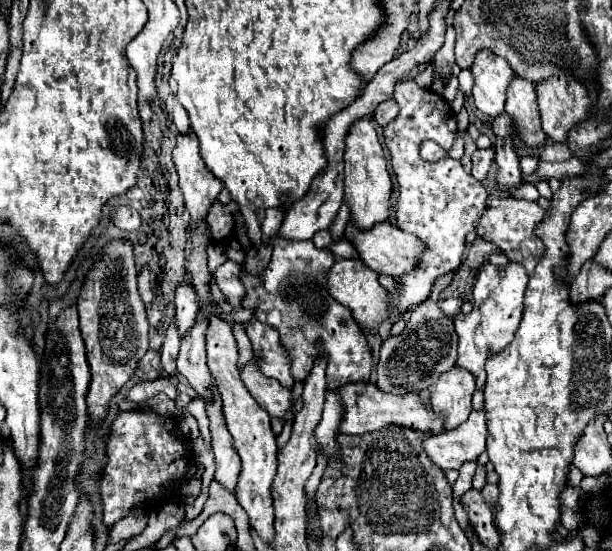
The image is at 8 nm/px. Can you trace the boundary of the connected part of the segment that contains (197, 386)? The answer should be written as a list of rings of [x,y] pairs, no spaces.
[[[206,308],[198,312],[196,326],[192,328],[190,336],[182,340],[180,354],[178,354],[178,372],[188,378],[190,386],[198,392],[198,396],[206,402],[214,400],[212,388],[214,380],[206,366],[206,346],[204,346],[204,330],[206,330]]]

